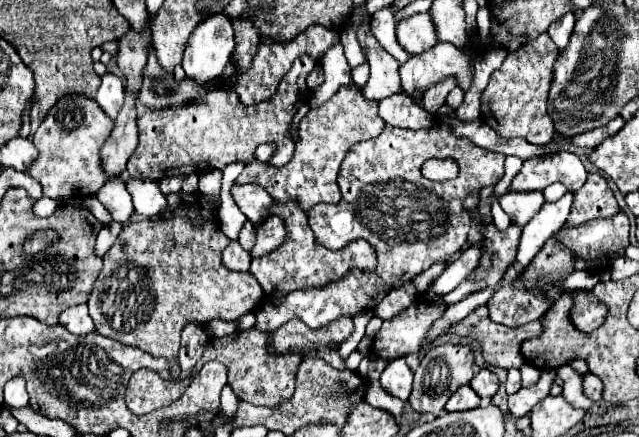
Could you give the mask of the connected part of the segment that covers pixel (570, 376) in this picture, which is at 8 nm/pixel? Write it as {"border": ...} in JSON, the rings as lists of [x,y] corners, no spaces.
{"border":[[[568,365],[560,367],[556,372],[564,382],[564,387],[562,387],[564,393],[562,395],[570,401],[570,405],[580,407],[580,409],[590,409],[592,401],[582,393],[583,376]]]}

